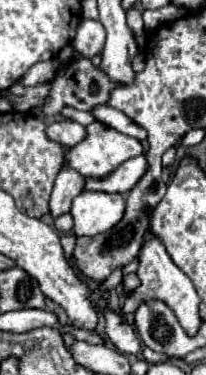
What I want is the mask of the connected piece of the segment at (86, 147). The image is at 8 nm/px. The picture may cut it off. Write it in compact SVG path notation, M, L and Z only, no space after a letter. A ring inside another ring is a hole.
M100 121L86 125L86 137L78 145L66 149L66 153L64 153L64 157L72 169L76 169L84 177L96 177L96 179L106 177L120 163L124 163L126 159L136 157L136 155L142 155L142 143L138 139L128 137L128 135L124 135L124 133L104 125Z

